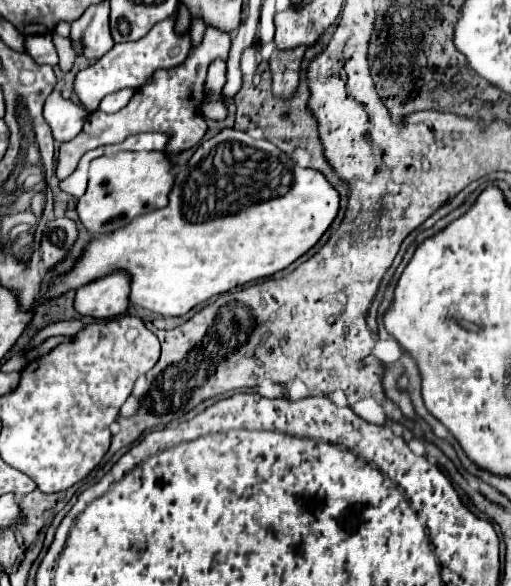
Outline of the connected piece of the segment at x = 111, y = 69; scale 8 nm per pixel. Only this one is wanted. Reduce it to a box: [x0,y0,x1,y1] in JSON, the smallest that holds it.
[73,17,191,113]

